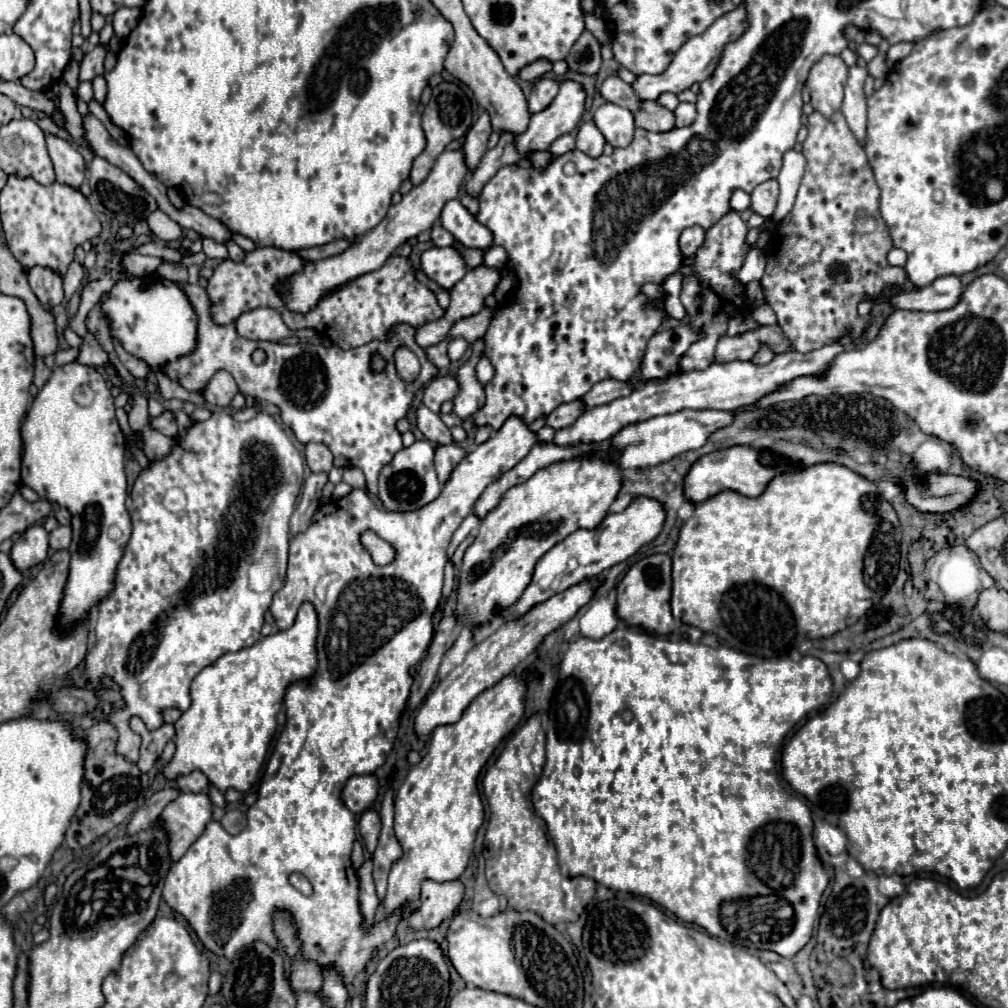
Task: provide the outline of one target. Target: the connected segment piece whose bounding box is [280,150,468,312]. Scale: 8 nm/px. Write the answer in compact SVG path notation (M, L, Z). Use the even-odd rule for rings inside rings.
M444 150L438 156L428 178L420 186L414 186L408 194L404 194L398 204L390 206L386 218L374 230L356 238L356 242L346 252L326 258L326 260L306 264L306 268L300 274L292 276L290 282L280 286L280 290L284 292L286 306L294 312L308 312L310 308L314 308L318 304L318 300L326 292L332 292L332 290L340 288L342 284L346 284L348 280L354 280L366 272L378 270L400 244L408 242L410 238L418 236L420 232L432 228L432 224L440 218L444 204L452 198L458 198L458 192L460 192L460 186L462 186L466 174L468 174L468 166L464 164L464 152L462 150Z

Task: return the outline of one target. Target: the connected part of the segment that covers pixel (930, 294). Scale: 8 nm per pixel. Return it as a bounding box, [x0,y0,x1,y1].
[892,276,964,310]

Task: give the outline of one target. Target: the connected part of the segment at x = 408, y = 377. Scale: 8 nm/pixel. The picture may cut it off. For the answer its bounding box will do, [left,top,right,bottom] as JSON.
[394,346,421,382]

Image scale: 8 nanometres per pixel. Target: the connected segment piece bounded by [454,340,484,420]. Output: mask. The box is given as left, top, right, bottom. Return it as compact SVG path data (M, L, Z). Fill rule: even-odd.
M484 340L472 344L472 352L474 352L472 358L464 362L458 370L460 394L454 398L454 412L462 420L470 418L474 412L478 412L484 406L484 386L476 380L476 372L474 372L474 366L482 356L482 350L484 350Z

